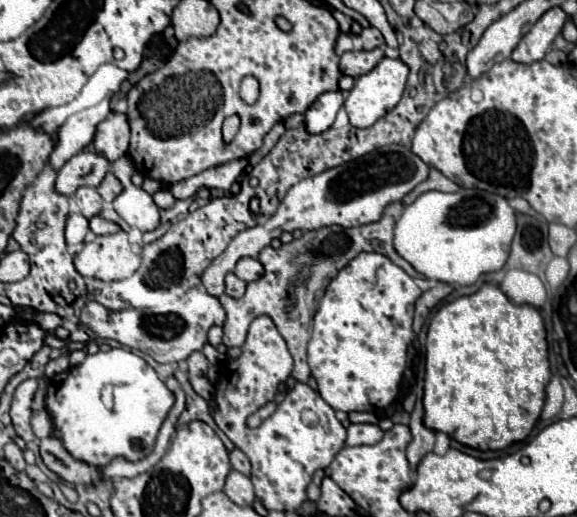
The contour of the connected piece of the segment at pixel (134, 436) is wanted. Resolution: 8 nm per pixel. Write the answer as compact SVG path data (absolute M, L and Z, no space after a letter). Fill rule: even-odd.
M111 349L105 353L99 351L95 355L87 355L81 365L71 367L65 373L59 373L49 379L49 393L45 403L53 417L53 435L63 441L65 449L75 459L105 467L113 457L119 455L127 457L129 461L139 461L147 453L151 453L157 439L157 431L169 409L173 407L173 401L173 393L145 359L141 359L129 349Z

